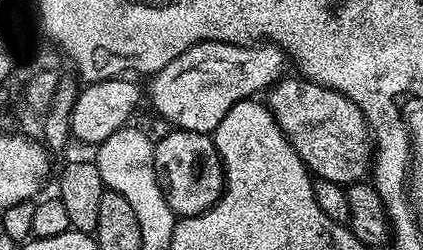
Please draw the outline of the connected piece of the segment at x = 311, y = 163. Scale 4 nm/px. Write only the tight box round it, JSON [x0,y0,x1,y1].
[266,78,370,185]

